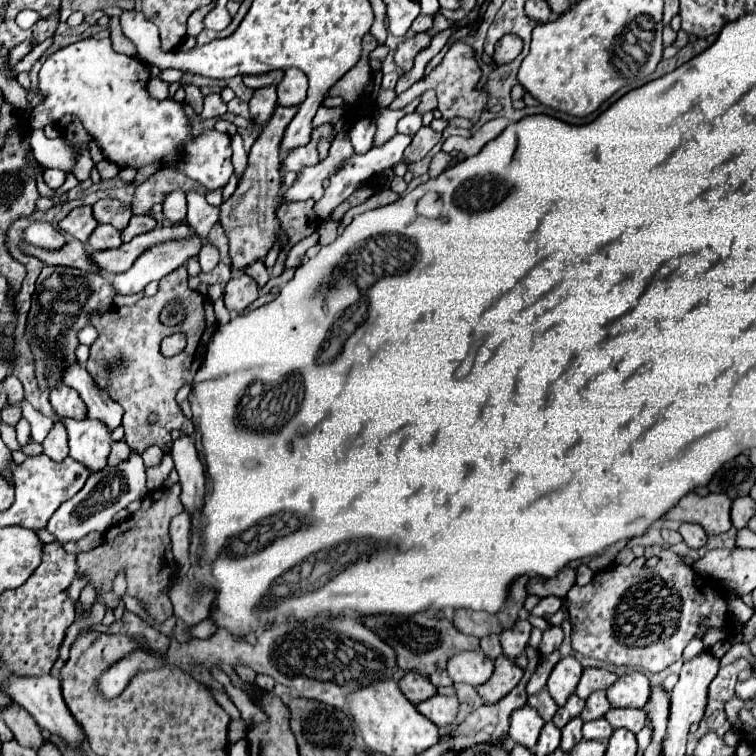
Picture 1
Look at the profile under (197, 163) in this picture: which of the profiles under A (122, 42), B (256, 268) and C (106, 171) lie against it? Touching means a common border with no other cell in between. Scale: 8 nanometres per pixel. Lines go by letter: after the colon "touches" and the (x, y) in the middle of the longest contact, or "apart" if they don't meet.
A: touches (119, 51)
B: apart
C: touches (112, 162)

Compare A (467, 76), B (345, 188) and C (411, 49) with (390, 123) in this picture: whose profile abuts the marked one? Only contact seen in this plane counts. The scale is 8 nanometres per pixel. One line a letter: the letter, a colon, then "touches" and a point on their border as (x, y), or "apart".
A: touches (403, 107)
B: touches (386, 142)
C: apart

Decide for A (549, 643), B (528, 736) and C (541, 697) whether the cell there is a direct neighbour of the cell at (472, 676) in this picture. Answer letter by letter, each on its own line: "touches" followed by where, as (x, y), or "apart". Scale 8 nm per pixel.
A: apart
B: apart
C: apart

